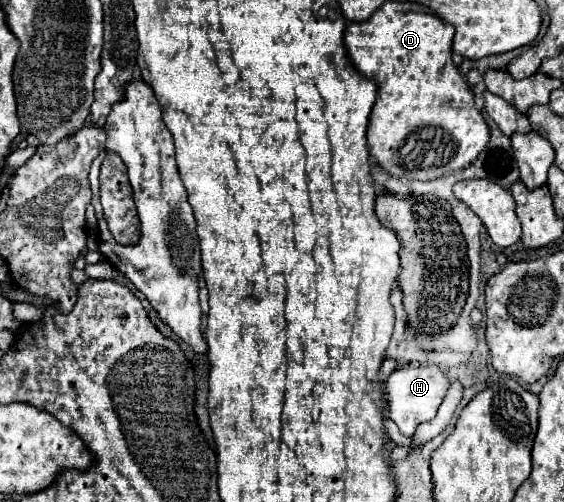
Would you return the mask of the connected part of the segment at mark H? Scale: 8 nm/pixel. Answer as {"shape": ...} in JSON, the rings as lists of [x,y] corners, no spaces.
{"shape":[[[401,365],[389,375],[385,385],[387,385],[387,401],[389,401],[387,411],[385,411],[387,417],[397,423],[397,427],[401,429],[403,435],[411,437],[415,433],[417,425],[431,421],[435,417],[435,413],[437,413],[447,389],[449,389],[449,379],[435,365],[427,365],[427,367]]]}

